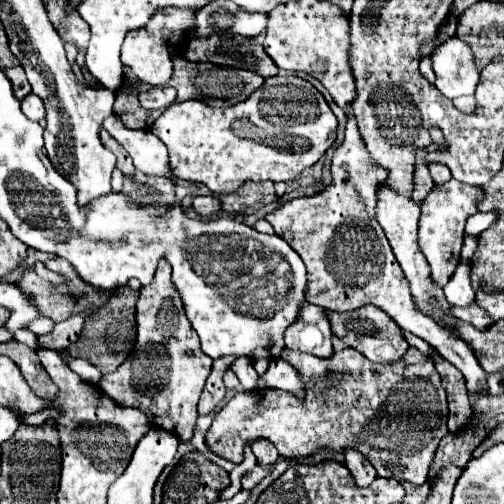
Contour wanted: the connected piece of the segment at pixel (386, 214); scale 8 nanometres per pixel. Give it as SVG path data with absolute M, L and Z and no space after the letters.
M385 182L379 184L377 188L377 222L381 224L391 248L393 248L393 254L399 262L399 266L403 268L405 272L405 278L409 280L411 284L411 294L413 294L413 300L415 304L419 304L421 312L423 314L431 314L431 304L429 304L429 298L437 298L437 302L441 304L441 308L449 314L449 304L443 296L443 290L439 290L435 284L431 284L431 278L429 278L429 264L425 260L425 256L421 254L419 246L417 246L417 222L419 222L419 204L409 198L409 196L399 196L395 190L391 190Z

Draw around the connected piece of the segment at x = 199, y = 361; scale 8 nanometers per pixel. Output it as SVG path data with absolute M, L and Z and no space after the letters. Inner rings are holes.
M159 260L153 282L139 290L135 308L135 348L113 374L105 374L99 380L99 388L117 404L139 408L153 426L173 432L179 440L191 440L197 422L197 402L213 360L201 352L199 338L185 316L179 292L171 284L171 268L165 260Z

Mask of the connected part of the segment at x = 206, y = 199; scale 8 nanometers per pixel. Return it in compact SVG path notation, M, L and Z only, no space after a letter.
M197 196L197 198L193 198L191 206L193 206L193 210L195 210L197 214L201 214L203 218L209 218L213 212L221 210L219 200L217 200L215 196Z

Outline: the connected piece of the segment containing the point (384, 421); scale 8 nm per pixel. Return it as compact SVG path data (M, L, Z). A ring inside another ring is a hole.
M285 348L280 359L300 373L306 390L305 398L297 398L291 392L273 388L237 392L215 416L205 434L205 444L213 454L241 464L245 444L253 444L255 440L269 440L271 444L275 444L281 458L305 458L321 450L329 450L335 454L345 452L347 448L359 448L359 452L363 452L363 458L377 470L377 476L395 478L399 482L411 482L417 486L427 482L435 450L441 438L447 434L449 414L447 394L441 386L441 376L437 374L435 364L429 356L421 354L417 348L409 348L407 356L397 362L397 368L393 364L373 364L353 348L335 352L327 359Z

